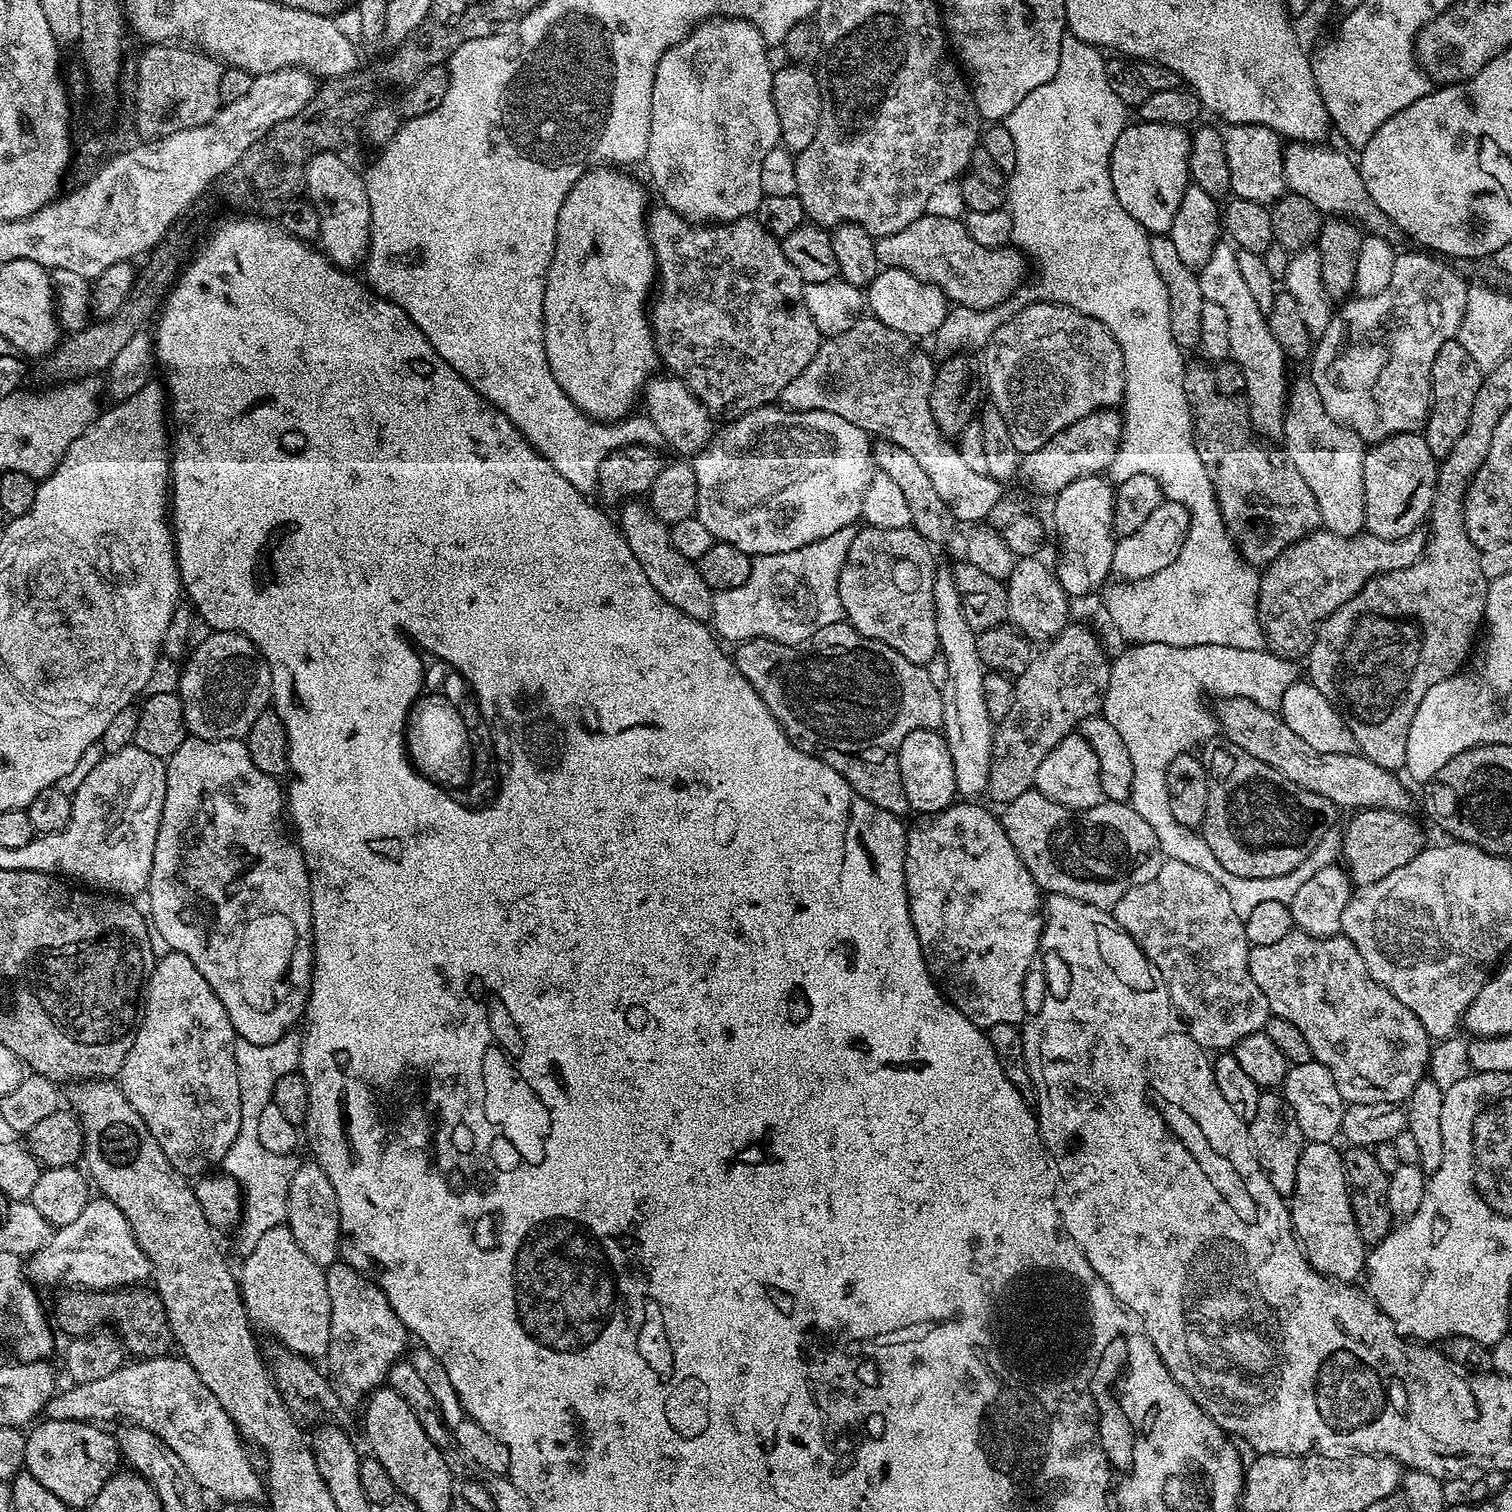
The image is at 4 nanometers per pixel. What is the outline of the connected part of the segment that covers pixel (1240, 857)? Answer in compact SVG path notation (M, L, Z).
M1223 738L1217 740L1217 744L1209 743L1202 752L1208 775L1206 818L1202 825L1206 846L1238 878L1290 874L1329 835L1328 827L1338 815L1336 805L1322 798L1322 794L1302 790L1290 778L1278 774L1274 766L1266 766L1254 754L1246 754L1242 746L1234 746Z

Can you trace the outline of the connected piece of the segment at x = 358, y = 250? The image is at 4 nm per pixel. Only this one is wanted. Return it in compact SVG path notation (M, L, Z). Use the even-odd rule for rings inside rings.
M339 151L317 152L304 167L303 187L307 199L318 210L320 223L319 247L338 268L352 270L368 259L370 242L370 198L366 194L364 176L356 173L340 157Z

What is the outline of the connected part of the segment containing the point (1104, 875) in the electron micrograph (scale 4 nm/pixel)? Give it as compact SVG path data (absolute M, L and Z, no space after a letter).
M1033 790L1018 794L1018 798L1003 805L1001 812L1004 813L999 813L998 819L1008 831L1014 850L1018 850L1018 858L1022 858L1026 870L1030 870L1036 885L1045 893L1066 894L1095 908L1115 909L1126 890L1150 882L1166 859L1154 830L1150 830L1150 822L1146 822L1146 818L1135 812L1128 802L1103 802L1092 809L1072 811Z

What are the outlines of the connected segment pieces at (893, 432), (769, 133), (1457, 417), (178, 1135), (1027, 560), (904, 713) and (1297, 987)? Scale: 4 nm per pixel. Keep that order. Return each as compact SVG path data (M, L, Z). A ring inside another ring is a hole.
M861 318L854 322L850 330L840 333L837 336L827 337L821 343L818 354L810 362L810 366L806 366L806 370L802 370L802 374L798 374L798 378L794 378L794 382L790 382L790 386L786 386L786 390L782 390L779 399L782 401L783 407L789 410L805 412L806 410L822 410L830 414L838 414L838 418L846 418L846 422L854 422L854 426L858 426L863 432L867 432L869 437L880 437L890 442L894 442L898 446L902 446L902 450L910 450L910 454L914 454L914 458L923 468L926 474L930 474L930 482L938 490L938 495L942 498L942 502L946 502L946 506L951 510L957 521L976 520L972 522L980 522L988 517L990 510L994 510L994 506L1002 499L1001 481L995 480L989 476L987 472L979 472L978 470L970 470L970 466L966 466L966 461L962 458L959 447L946 439L938 430L938 426L934 422L934 418L930 414L930 386L932 385L932 373L934 371L934 360L927 356L922 349L916 348L917 341L913 337L902 334L898 330L890 330L890 326L886 326L880 320L875 318Z
M709 18L693 27L685 36L666 50L656 67L654 86L652 87L652 109L650 110L650 134L648 135L648 155L646 165L652 175L652 184L660 191L660 196L667 207L674 209L679 216L685 216L693 222L727 222L741 220L744 216L752 216L759 206L756 196L762 198L762 162L770 150L780 144L780 127L778 126L778 110L774 110L774 94L772 93L772 74L774 64L768 61L769 45L765 44L762 34L748 20L739 18Z
M1456 338L1448 340L1442 350L1438 350L1432 367L1432 407L1428 410L1428 422L1422 429L1426 446L1430 446L1430 454L1434 454L1437 461L1448 457L1458 438L1462 438L1462 433L1466 431L1466 422L1470 422L1470 409L1474 407L1481 379L1477 363Z
M170 950L153 963L146 985L146 999L142 1004L142 1019L136 1030L134 1046L130 1046L130 1054L126 1054L124 1064L119 1070L118 1083L120 1089L126 1094L130 1106L134 1106L134 1110L138 1110L138 1118L142 1118L142 1122L146 1122L146 1130L150 1130L150 1134L154 1134L154 1142L158 1142L158 1146L162 1146L162 1154L166 1154L170 1166L174 1166L174 1170L178 1170L183 1176L196 1178L215 1169L212 1168L215 1164L216 1167L223 1165L230 1146L234 1146L234 1138L238 1138L242 1098L238 1098L238 1062L234 1062L234 1046L237 1039L234 1026L226 1014L226 1006L222 1006L222 1002L218 1002L218 994L214 994L214 990L210 990L210 982L206 982L206 978L202 978L198 966L194 966L194 962L190 962L190 958L186 958L186 954Z
M1025 556L1017 559L1014 570L1006 582L1008 589L1008 620L1011 627L1033 642L1051 642L1062 629L1068 627L1070 597L1062 590L1055 571L1043 564L1043 559Z
M847 622L822 626L802 644L780 644L777 640L754 638L739 641L735 648L736 668L742 678L754 686L782 731L803 752L826 762L826 766L834 766L853 790L874 807L901 818L909 815L898 766L900 747L906 742L906 734L927 728L936 730L944 722L942 689L930 682L925 665L902 658L898 650L874 638L866 638Z
M1293 930L1270 946L1249 947L1248 965L1258 990L1266 994L1268 1011L1278 1018L1286 1018L1293 1026L1298 1026L1310 1045L1312 1058L1326 1066L1338 1086L1338 1094L1348 1104L1366 1102L1386 1102L1403 1105L1412 1095L1414 1086L1425 1079L1429 1067L1429 1056L1434 1047L1426 1034L1422 1022L1414 1018L1390 990L1386 990L1366 970L1362 954L1343 934L1334 936L1308 936Z

